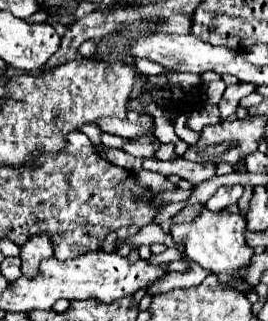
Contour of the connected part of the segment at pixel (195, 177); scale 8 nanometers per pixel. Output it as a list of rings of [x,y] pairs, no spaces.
[[[156,157],[144,159],[142,161],[142,169],[148,171],[156,171],[160,175],[178,175],[180,179],[190,181],[192,185],[198,185],[210,177],[214,177],[214,169],[216,165],[210,163],[194,163],[194,161],[186,161],[186,159],[172,159],[172,161],[160,161]]]

